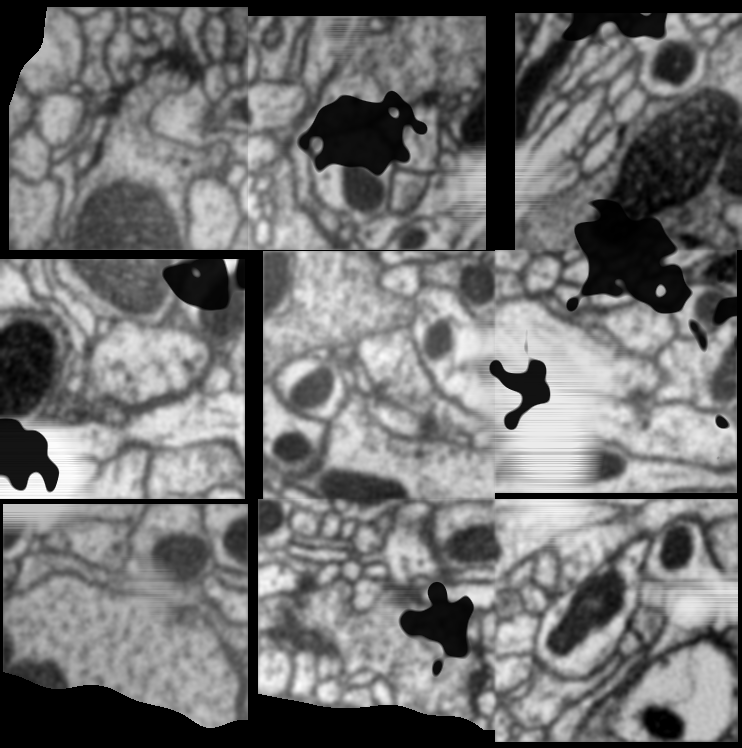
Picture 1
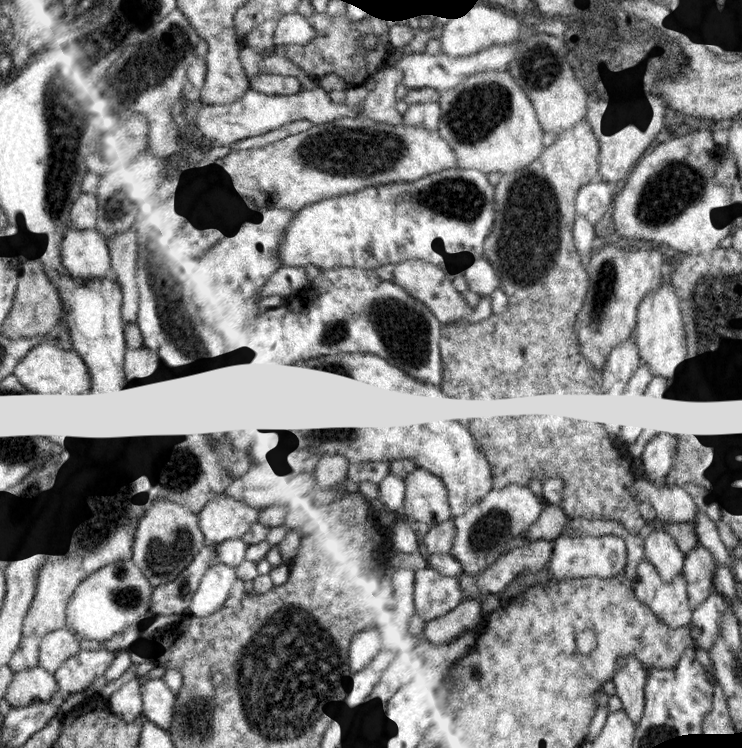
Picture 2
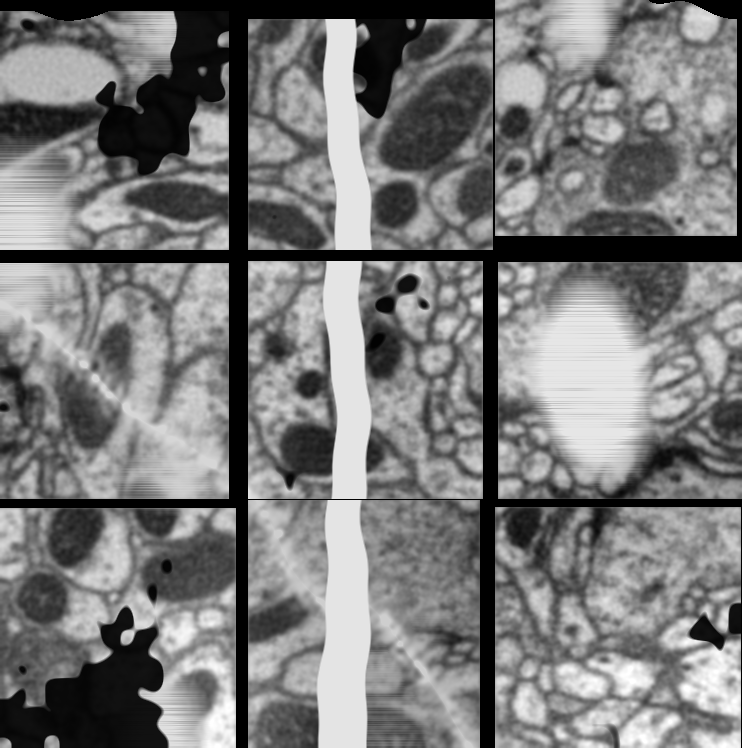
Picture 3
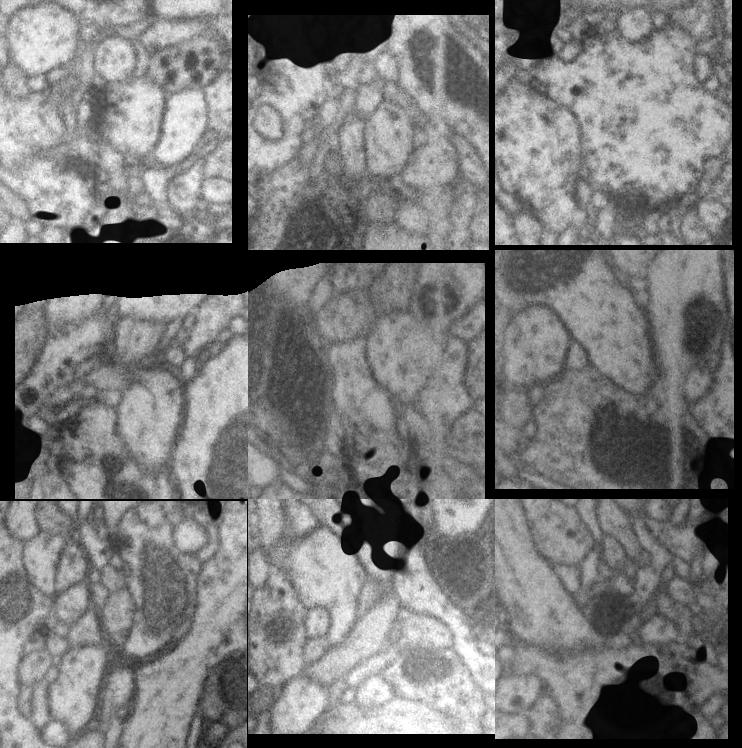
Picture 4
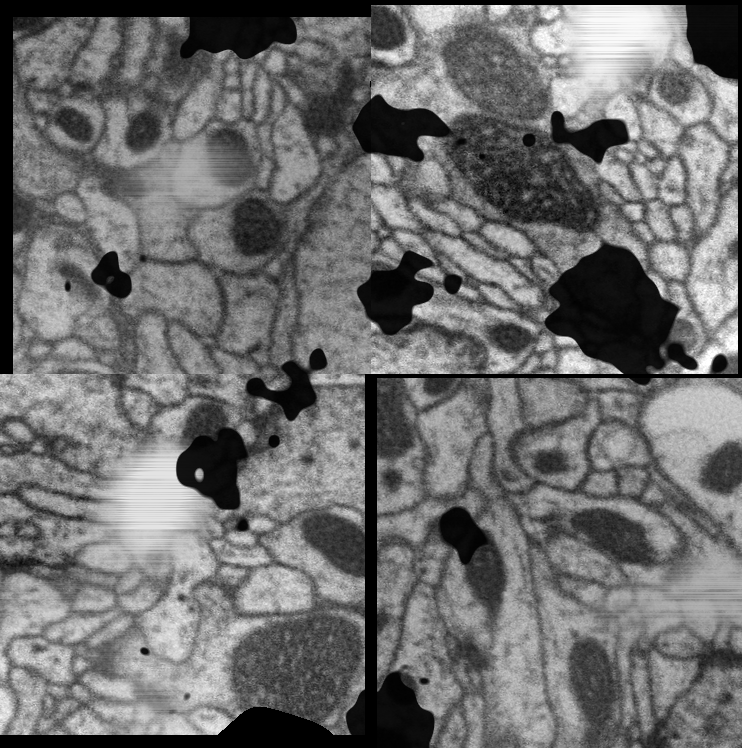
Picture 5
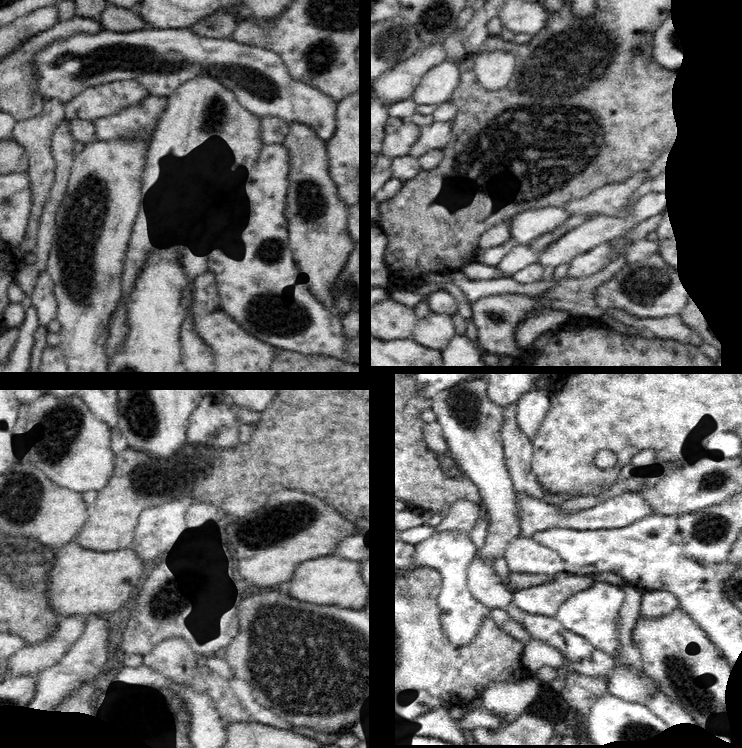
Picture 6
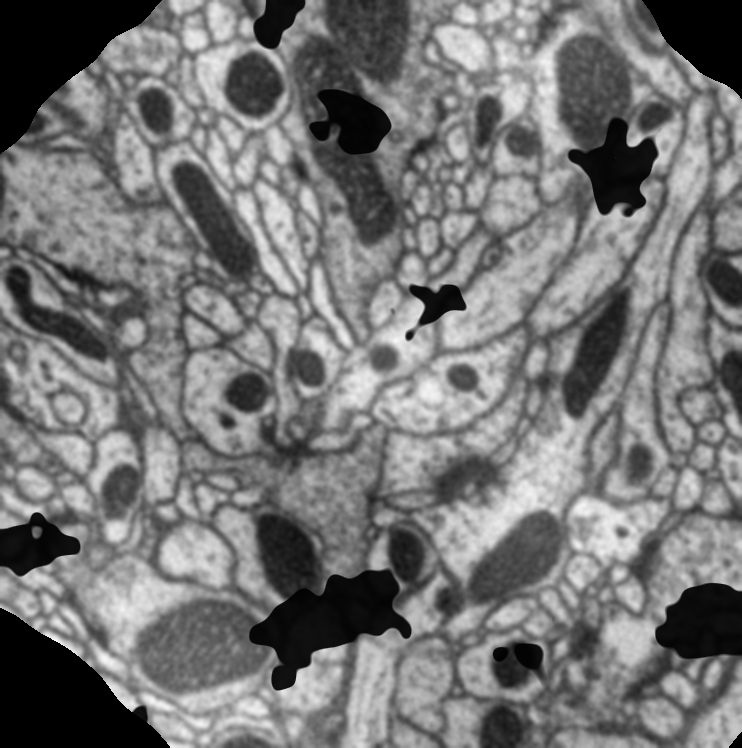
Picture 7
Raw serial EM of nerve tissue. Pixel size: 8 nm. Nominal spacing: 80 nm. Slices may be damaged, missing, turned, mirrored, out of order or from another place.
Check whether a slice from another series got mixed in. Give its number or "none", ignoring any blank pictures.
4

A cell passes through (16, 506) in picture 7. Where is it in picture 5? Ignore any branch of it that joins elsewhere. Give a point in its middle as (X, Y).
(73, 630)

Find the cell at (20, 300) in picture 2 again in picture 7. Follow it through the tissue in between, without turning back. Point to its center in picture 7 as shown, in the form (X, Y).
(738, 225)

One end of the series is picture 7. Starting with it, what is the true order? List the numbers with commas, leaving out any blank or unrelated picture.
7, 1, 5, 6, 3, 2

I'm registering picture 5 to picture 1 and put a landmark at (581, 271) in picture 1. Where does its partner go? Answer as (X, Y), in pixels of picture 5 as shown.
(656, 220)

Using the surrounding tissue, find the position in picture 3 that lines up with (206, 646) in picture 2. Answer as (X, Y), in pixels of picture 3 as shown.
(572, 185)

